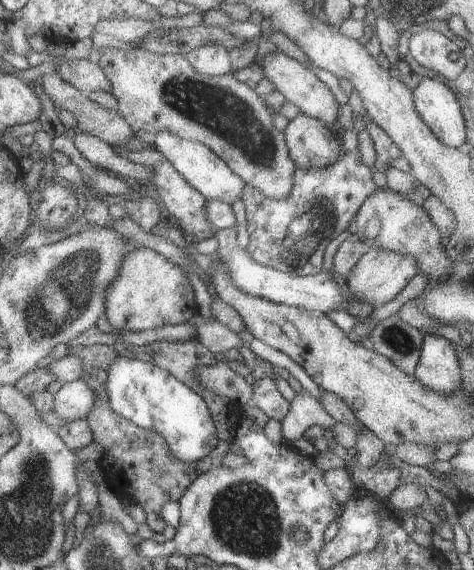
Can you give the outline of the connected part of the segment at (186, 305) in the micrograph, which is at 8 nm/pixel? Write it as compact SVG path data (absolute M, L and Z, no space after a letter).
M136 244L131 251L124 255L118 271L119 273L114 277L114 282L108 285L103 296L105 319L113 330L138 332L159 326L185 324L193 314L198 313L193 289L186 279L184 269L157 254L155 250Z

